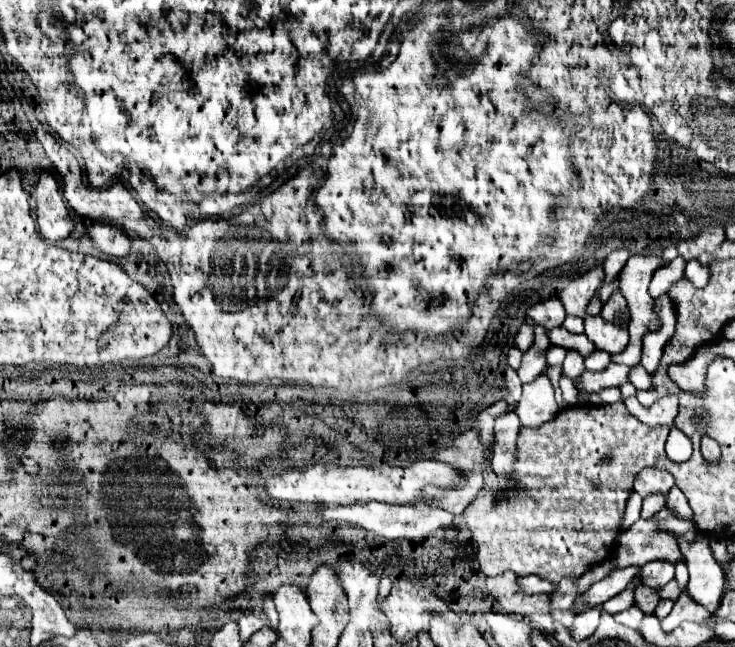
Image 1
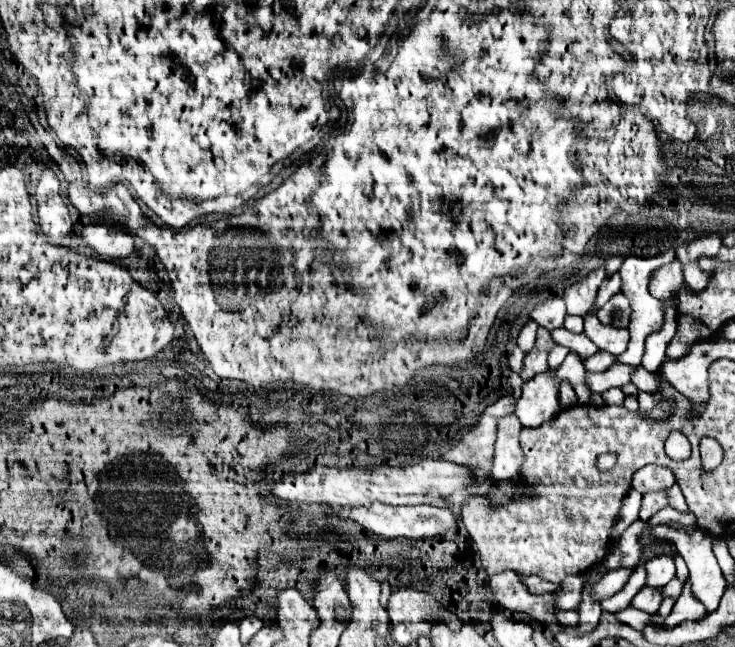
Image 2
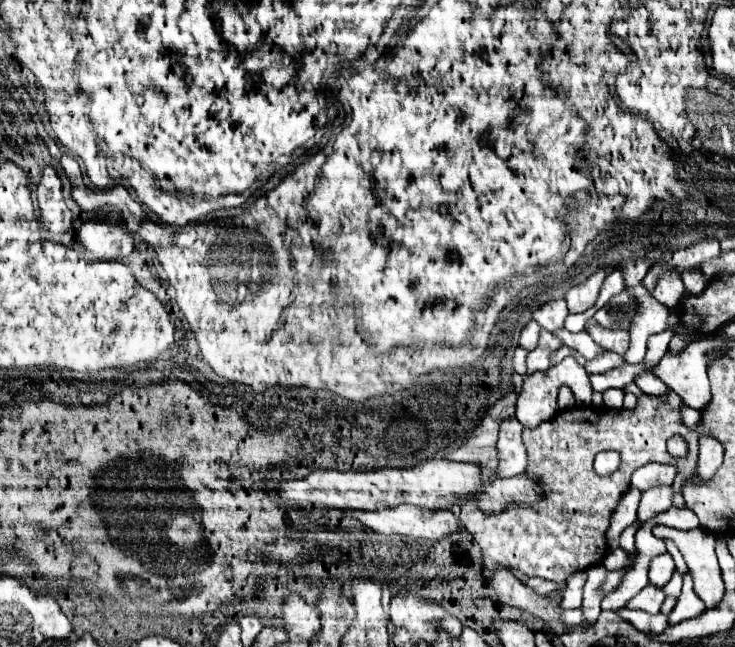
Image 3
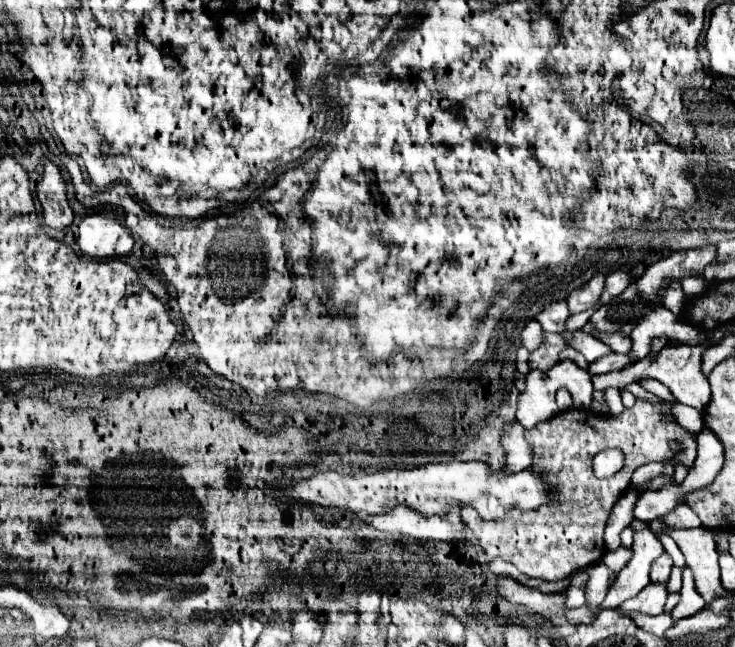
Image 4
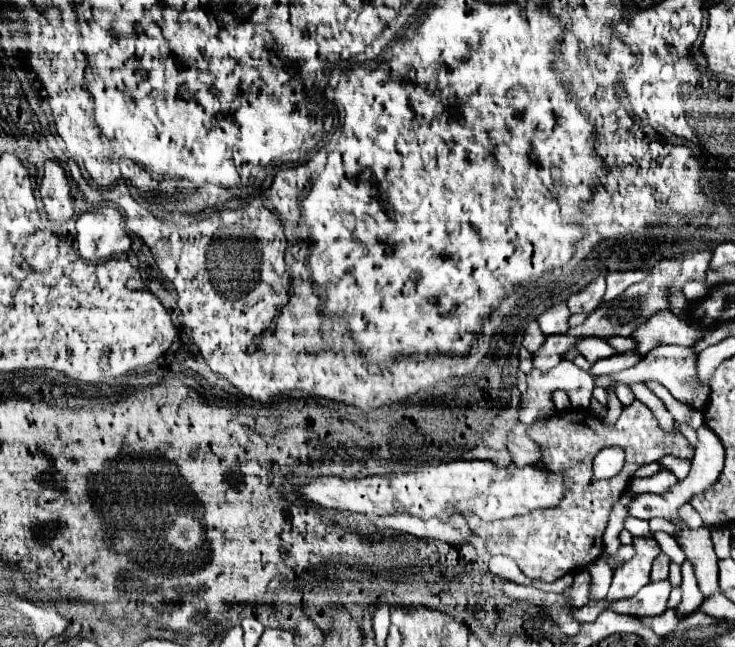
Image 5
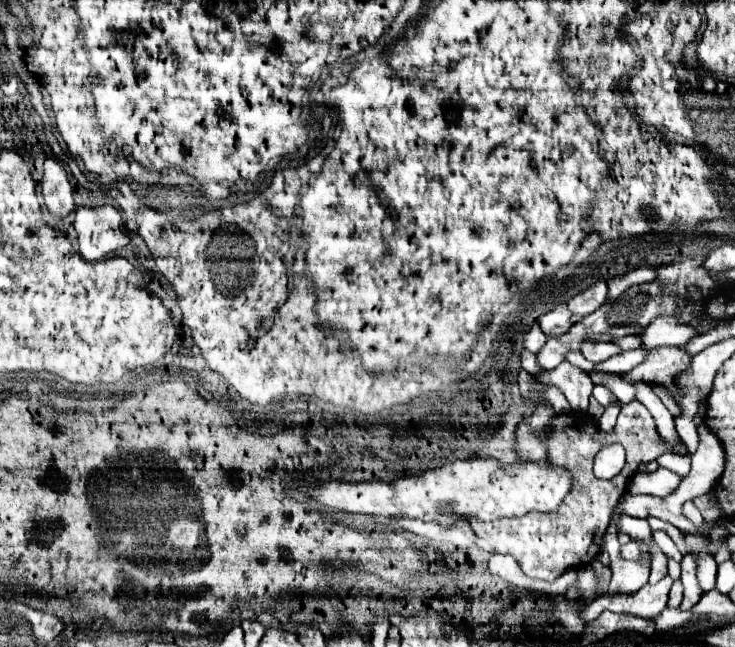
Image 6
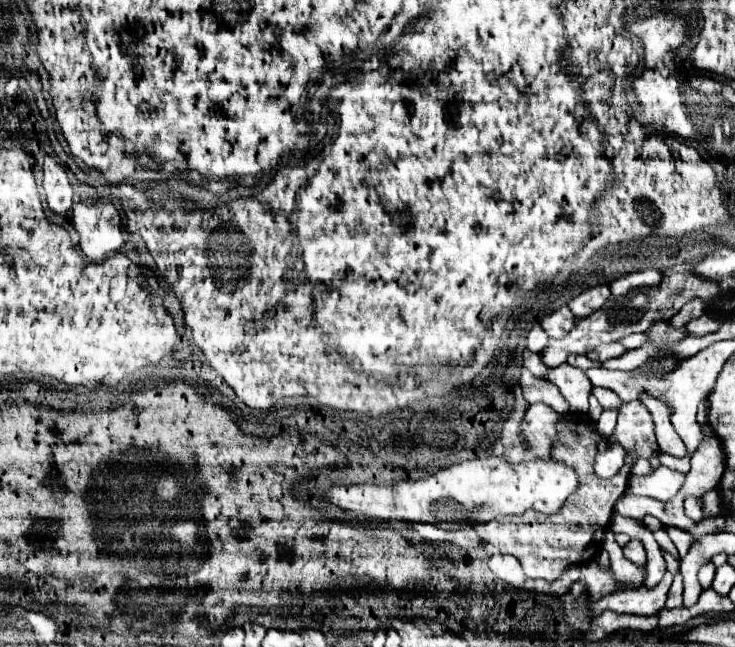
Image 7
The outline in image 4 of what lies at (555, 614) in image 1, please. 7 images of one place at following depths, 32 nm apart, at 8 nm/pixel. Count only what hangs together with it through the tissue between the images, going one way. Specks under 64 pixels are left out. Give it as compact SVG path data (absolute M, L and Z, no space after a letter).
M582 606L582 608L565 609L565 616L570 618L570 622L574 622L576 625L588 624L594 620L594 614L590 614L590 608L588 606Z

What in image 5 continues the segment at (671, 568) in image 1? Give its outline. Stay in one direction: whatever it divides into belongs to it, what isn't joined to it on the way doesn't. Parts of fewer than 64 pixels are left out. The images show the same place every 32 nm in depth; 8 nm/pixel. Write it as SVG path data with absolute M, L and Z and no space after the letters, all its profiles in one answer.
M660 553L658 557L653 561L650 581L658 582L664 580L669 575L669 564L671 559L665 553Z

